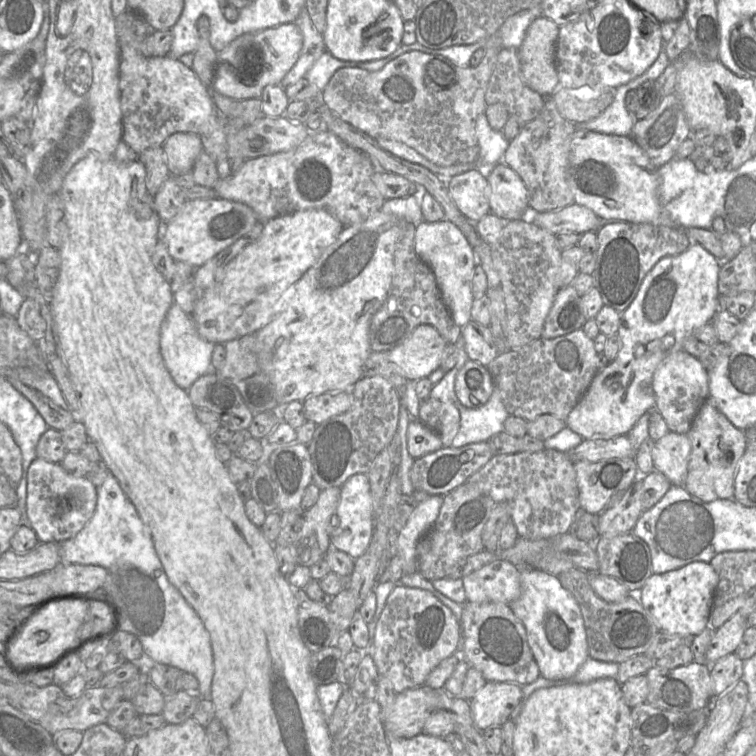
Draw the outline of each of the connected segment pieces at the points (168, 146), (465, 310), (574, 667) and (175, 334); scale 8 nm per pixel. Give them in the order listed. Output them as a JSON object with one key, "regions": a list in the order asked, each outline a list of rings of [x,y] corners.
{"regions":[[[[192,132],[170,135],[162,149],[171,176],[191,172],[197,157],[203,151],[200,136]]],[[[443,219],[432,223],[423,221],[416,227],[415,251],[433,271],[442,300],[453,321],[463,328],[471,320],[471,308],[475,299],[472,279],[478,263],[472,246],[455,224]]],[[[536,568],[520,569],[521,595],[509,604],[523,623],[540,675],[549,680],[571,678],[588,657],[588,643],[580,607],[557,576]]],[[[174,302],[160,327],[160,351],[167,370],[180,388],[188,392],[199,377],[214,371],[211,370],[214,347],[215,344],[199,335],[191,315],[184,313]]]]}

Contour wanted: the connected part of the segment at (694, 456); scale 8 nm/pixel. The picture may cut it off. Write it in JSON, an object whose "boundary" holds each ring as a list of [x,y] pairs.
{"boundary":[[[708,398],[701,406],[686,434],[691,443],[688,474],[683,487],[704,502],[734,497],[734,477],[738,462],[746,451],[744,431],[736,428]]]}

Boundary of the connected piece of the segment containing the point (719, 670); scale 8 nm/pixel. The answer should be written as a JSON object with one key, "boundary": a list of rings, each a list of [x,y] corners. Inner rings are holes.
{"boundary":[[[736,653],[728,654],[710,666],[714,698],[735,685],[743,675],[743,660]]]}

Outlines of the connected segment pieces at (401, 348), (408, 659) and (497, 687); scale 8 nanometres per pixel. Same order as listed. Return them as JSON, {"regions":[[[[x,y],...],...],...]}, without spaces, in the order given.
{"regions":[[[[422,324],[403,343],[389,351],[389,359],[405,379],[417,381],[440,368],[447,345],[433,326]]],[[[396,584],[386,599],[373,639],[373,661],[380,676],[386,677],[396,693],[425,684],[433,668],[452,655],[459,640],[459,625],[453,612],[431,592]]],[[[487,681],[469,700],[475,727],[480,731],[501,727],[522,699],[522,686],[511,682]]]]}

